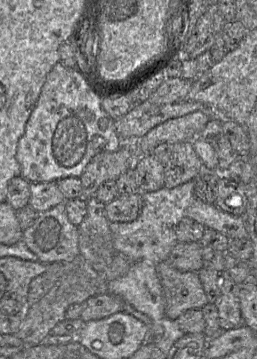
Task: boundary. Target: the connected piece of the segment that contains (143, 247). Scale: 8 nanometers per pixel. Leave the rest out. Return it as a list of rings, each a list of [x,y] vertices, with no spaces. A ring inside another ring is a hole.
[[[194,180],[187,181],[173,188],[161,187],[156,191],[141,192],[142,209],[138,217],[131,222],[110,222],[116,253],[122,253],[131,262],[148,261],[155,265],[168,260],[178,242],[176,227],[185,216],[186,208],[196,200]]]

